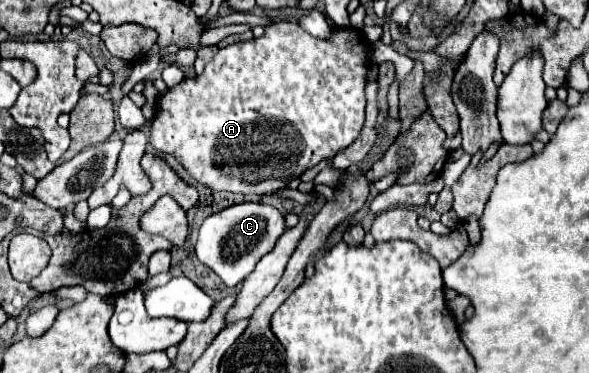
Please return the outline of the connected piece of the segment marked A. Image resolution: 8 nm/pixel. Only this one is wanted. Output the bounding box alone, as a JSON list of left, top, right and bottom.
[151,21,373,195]

